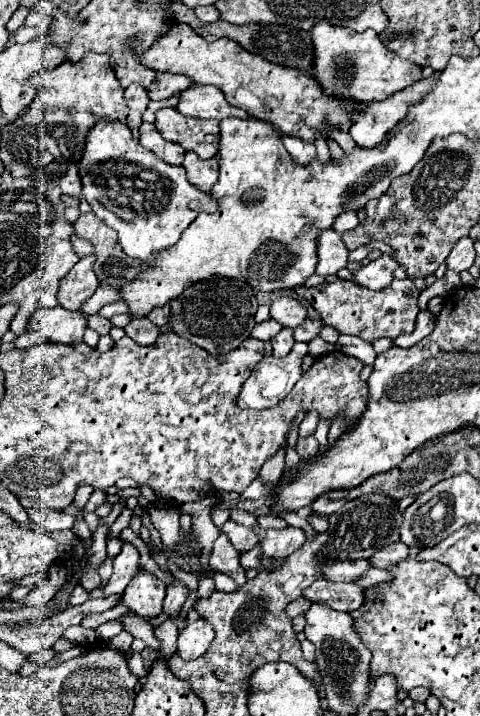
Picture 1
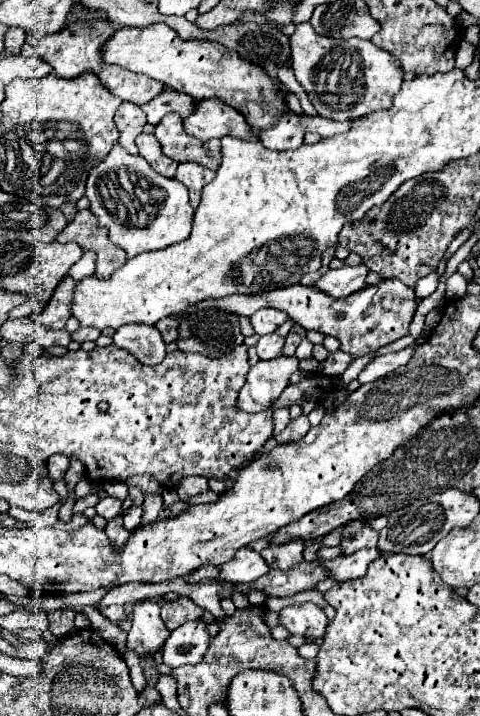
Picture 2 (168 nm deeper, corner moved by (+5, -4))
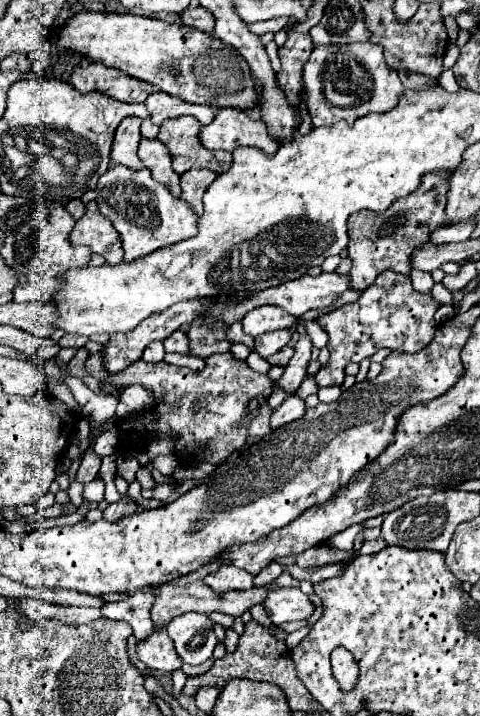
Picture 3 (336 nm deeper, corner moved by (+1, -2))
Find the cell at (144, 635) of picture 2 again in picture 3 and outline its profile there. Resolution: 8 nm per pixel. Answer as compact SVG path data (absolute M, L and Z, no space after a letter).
M154 630L154 634L146 642L138 642L138 658L152 670L174 672L182 668L182 660L174 654L174 646L170 646L170 638L166 630Z

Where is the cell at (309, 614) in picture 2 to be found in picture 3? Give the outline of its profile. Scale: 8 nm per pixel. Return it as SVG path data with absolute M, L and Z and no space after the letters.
M274 588L262 602L274 624L292 622L292 620L308 620L314 612L312 602L300 588Z

